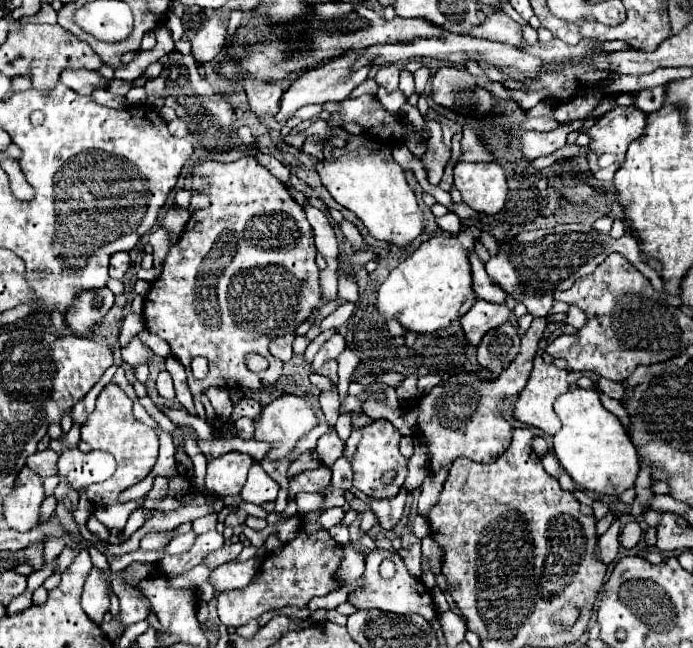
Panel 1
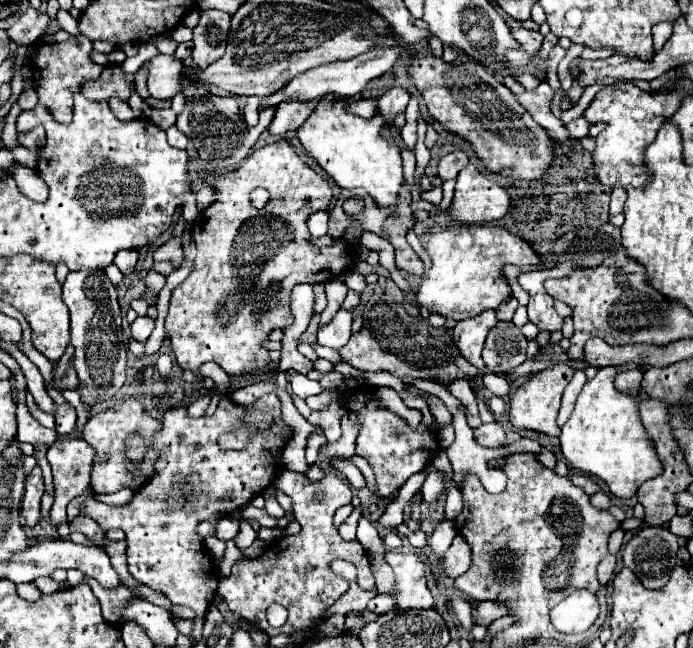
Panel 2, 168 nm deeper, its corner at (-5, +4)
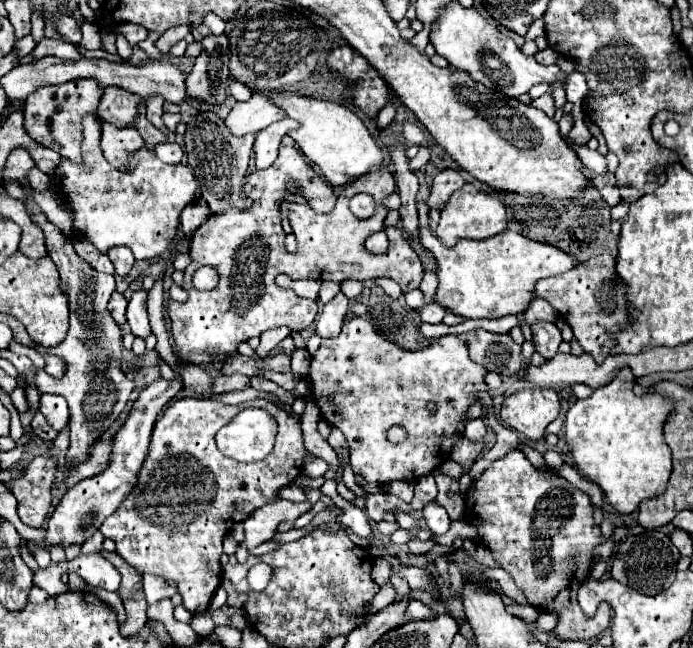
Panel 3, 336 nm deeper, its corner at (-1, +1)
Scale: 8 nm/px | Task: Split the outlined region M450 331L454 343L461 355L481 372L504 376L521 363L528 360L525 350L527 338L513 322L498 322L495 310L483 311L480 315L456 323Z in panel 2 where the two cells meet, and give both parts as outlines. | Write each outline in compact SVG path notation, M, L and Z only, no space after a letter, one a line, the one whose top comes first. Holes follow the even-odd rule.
M488 310L472 319L459 321L450 331L454 341L453 347L458 348L461 355L481 372L486 371L486 365L482 359L484 343L487 334L497 322L495 310Z
M497 322L495 327L491 328L491 331L487 334L482 350L482 359L486 365L486 372L505 377L508 371L510 372L528 360L525 354L527 346L527 338L523 336L521 329L516 327L513 322Z

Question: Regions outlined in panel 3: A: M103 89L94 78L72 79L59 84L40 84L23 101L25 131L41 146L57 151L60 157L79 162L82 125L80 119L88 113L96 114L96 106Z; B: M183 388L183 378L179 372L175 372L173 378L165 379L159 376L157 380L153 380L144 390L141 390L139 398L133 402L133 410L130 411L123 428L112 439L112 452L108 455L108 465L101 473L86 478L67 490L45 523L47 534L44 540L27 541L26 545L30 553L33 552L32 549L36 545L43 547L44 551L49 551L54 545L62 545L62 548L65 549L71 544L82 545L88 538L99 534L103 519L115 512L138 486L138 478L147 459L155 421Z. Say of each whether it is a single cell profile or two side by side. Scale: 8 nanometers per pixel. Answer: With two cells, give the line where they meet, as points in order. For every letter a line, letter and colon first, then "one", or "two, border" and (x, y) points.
A: one
B: one

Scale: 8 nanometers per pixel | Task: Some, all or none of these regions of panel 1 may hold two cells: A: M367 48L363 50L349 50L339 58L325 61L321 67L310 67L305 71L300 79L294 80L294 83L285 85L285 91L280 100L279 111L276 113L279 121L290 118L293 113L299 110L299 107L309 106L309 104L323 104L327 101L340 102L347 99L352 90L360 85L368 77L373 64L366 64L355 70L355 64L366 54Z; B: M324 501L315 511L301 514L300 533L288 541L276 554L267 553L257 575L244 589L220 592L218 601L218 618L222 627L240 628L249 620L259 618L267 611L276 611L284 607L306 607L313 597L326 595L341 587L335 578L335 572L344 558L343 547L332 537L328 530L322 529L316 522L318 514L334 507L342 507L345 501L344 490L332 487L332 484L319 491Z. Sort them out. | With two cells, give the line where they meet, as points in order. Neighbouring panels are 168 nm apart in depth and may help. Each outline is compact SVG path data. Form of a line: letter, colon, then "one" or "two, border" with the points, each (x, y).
A: one
B: one

